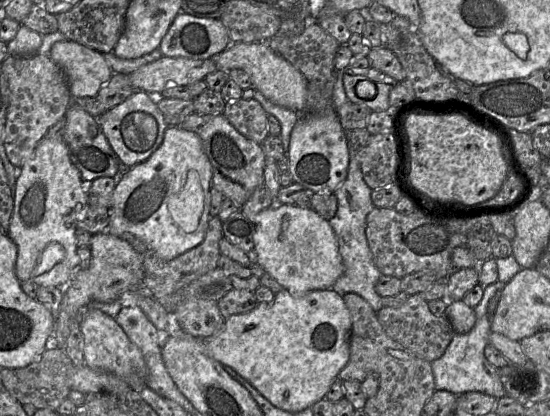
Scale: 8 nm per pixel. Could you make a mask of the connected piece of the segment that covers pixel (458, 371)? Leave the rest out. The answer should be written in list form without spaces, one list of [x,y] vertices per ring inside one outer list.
[[[500,281],[488,285],[483,289],[483,297],[474,308],[476,322],[473,328],[465,334],[454,334],[453,339],[444,354],[431,362],[436,391],[448,391],[455,395],[467,392],[480,392],[497,399],[505,396],[505,389],[498,369],[492,366],[484,356],[484,349],[489,343],[490,322],[488,316],[489,301],[498,291],[502,291],[505,284]]]

